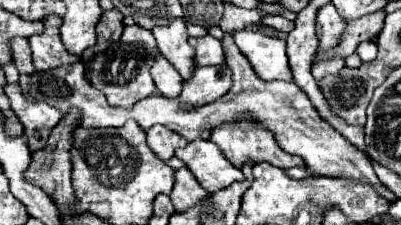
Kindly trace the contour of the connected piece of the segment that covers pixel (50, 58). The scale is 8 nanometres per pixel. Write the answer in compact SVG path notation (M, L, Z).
M49 16L43 20L45 24L45 32L39 36L33 36L29 40L31 50L33 50L33 64L37 70L51 70L51 68L59 68L63 64L71 64L81 60L79 56L67 54L61 38L59 38L59 22L61 18L57 16Z

